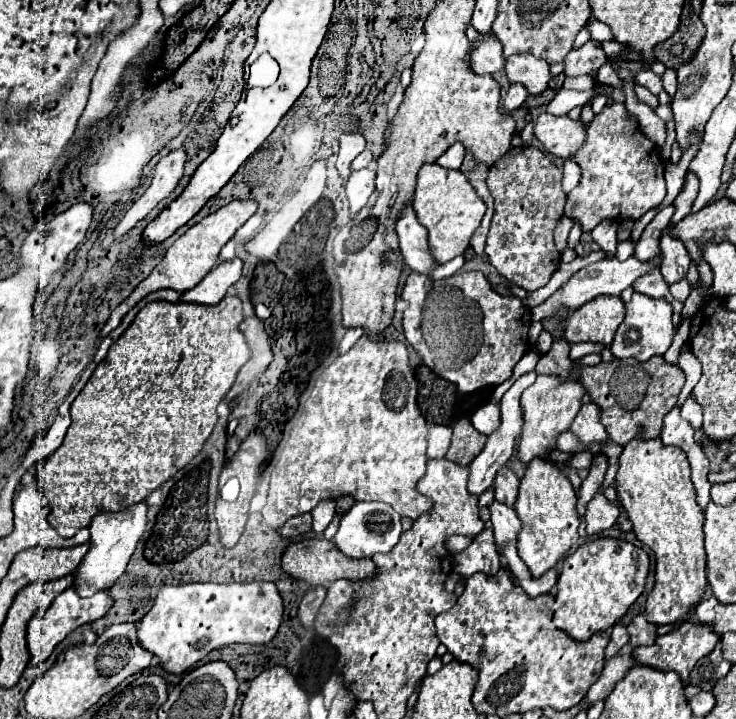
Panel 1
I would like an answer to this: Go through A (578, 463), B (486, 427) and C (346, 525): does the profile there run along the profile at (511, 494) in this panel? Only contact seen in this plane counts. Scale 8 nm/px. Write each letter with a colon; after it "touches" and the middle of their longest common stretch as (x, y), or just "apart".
A: apart
B: apart
C: apart

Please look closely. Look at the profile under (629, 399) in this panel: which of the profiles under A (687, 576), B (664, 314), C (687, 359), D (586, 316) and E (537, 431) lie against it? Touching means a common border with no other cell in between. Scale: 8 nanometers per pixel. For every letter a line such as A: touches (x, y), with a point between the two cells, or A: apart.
A: touches (642, 438)
B: touches (638, 359)
C: touches (683, 384)
D: touches (566, 341)
E: touches (565, 380)

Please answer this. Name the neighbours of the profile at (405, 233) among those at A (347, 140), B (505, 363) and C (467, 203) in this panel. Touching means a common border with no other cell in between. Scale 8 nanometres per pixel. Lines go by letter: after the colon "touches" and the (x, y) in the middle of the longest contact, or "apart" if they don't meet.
A: apart
B: touches (419, 272)
C: touches (426, 232)

